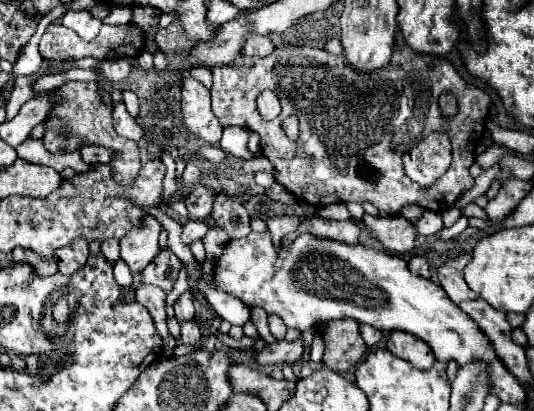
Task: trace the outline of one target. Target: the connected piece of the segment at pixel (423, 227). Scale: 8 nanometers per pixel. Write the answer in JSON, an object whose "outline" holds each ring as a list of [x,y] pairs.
{"outline":[[[424,211],[422,217],[416,219],[412,225],[420,235],[434,235],[442,229],[442,217],[436,211]]]}

